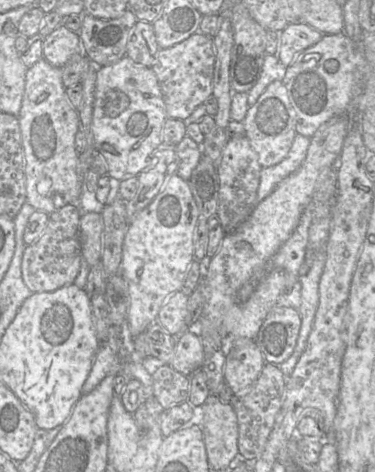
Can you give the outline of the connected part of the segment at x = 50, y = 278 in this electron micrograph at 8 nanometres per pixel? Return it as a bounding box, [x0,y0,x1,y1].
[22,204,83,292]

